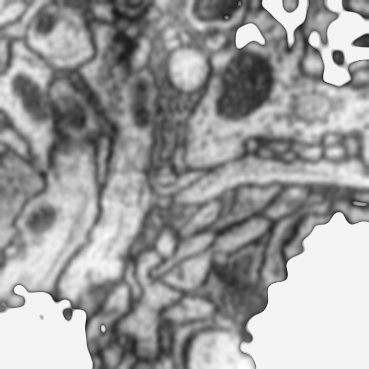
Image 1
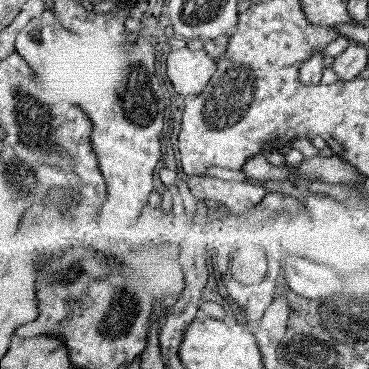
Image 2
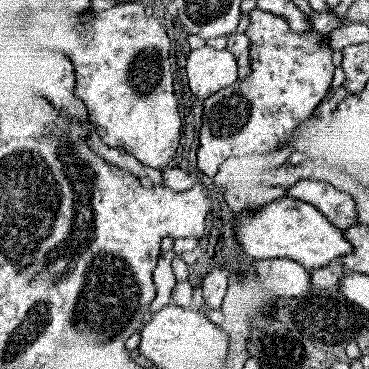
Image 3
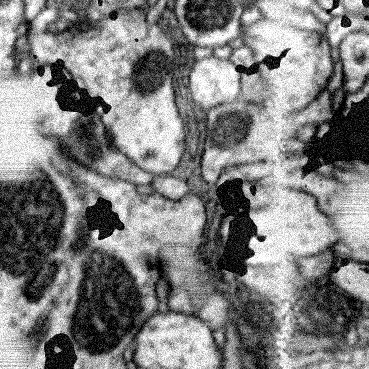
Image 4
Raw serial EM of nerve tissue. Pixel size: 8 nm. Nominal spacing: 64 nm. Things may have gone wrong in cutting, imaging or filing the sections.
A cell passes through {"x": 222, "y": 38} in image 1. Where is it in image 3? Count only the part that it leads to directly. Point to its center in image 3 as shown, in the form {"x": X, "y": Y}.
{"x": 239, "y": 44}

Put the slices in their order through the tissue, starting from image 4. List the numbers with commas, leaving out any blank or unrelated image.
4, 3, 2, 1

